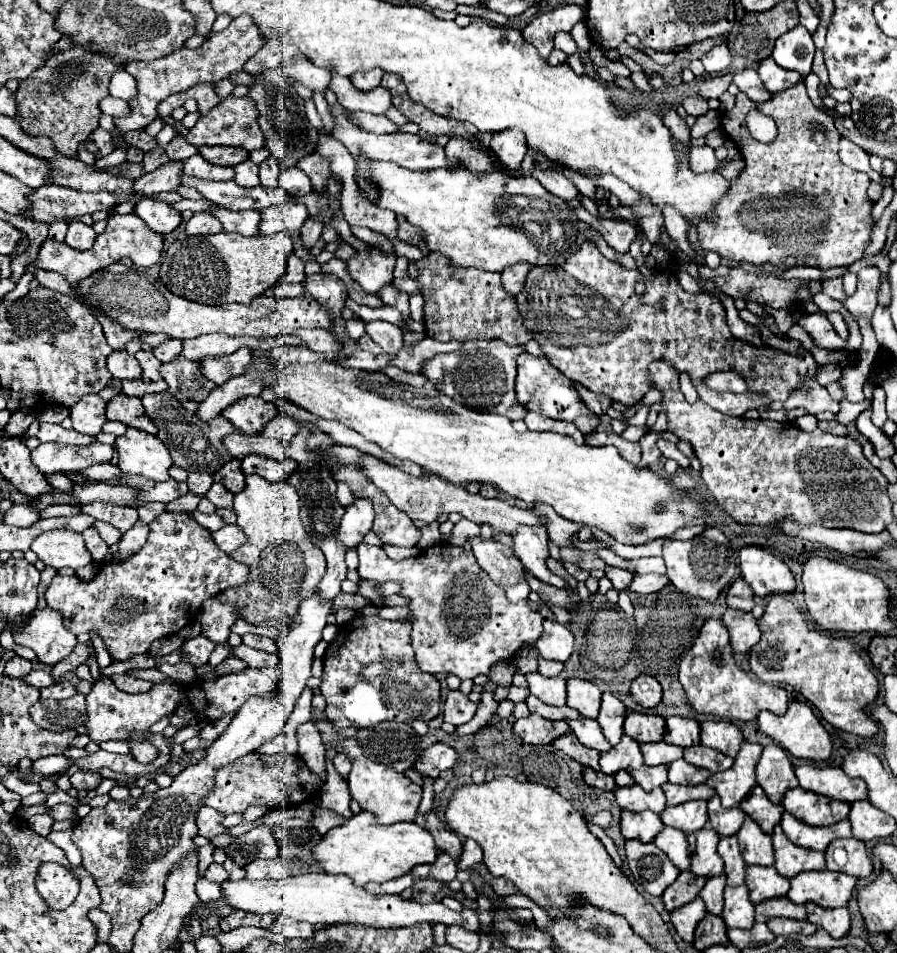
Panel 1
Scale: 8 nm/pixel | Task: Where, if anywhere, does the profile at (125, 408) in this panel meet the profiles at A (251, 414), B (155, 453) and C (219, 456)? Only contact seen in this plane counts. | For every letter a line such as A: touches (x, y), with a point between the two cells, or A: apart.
A: apart
B: touches (141, 429)
C: touches (149, 416)

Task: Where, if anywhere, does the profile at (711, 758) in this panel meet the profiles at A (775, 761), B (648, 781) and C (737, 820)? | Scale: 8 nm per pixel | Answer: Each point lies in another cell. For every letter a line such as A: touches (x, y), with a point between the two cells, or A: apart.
A: apart
B: apart
C: apart

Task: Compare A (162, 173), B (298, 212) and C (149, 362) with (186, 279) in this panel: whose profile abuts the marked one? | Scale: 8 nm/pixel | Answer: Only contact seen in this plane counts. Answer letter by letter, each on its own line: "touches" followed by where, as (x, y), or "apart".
A: apart
B: touches (274, 233)
C: apart

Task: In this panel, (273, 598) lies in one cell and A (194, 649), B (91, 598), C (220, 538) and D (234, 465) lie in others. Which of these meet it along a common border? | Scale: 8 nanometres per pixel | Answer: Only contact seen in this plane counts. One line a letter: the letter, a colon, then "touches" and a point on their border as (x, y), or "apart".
A: apart
B: touches (247, 574)
C: touches (244, 536)
D: touches (244, 486)

